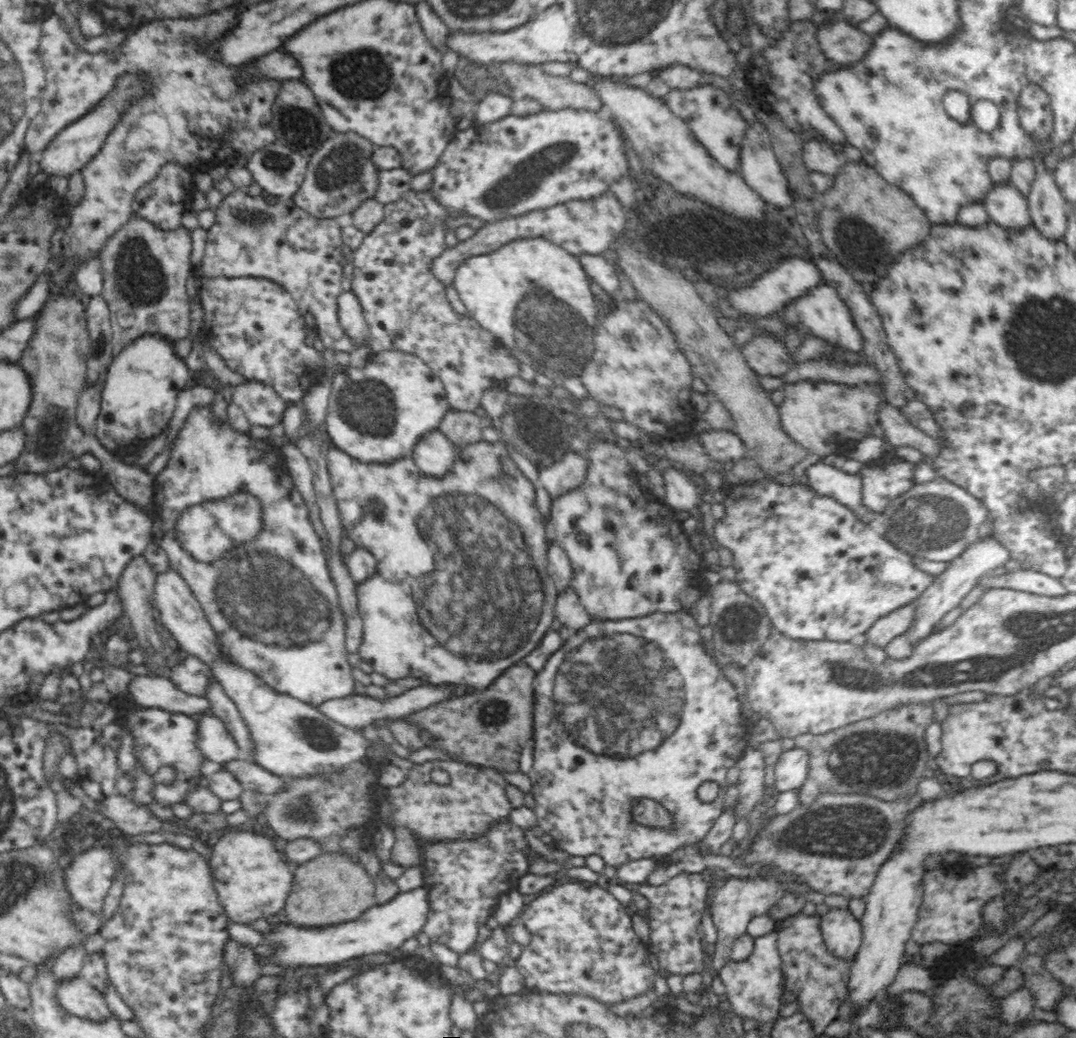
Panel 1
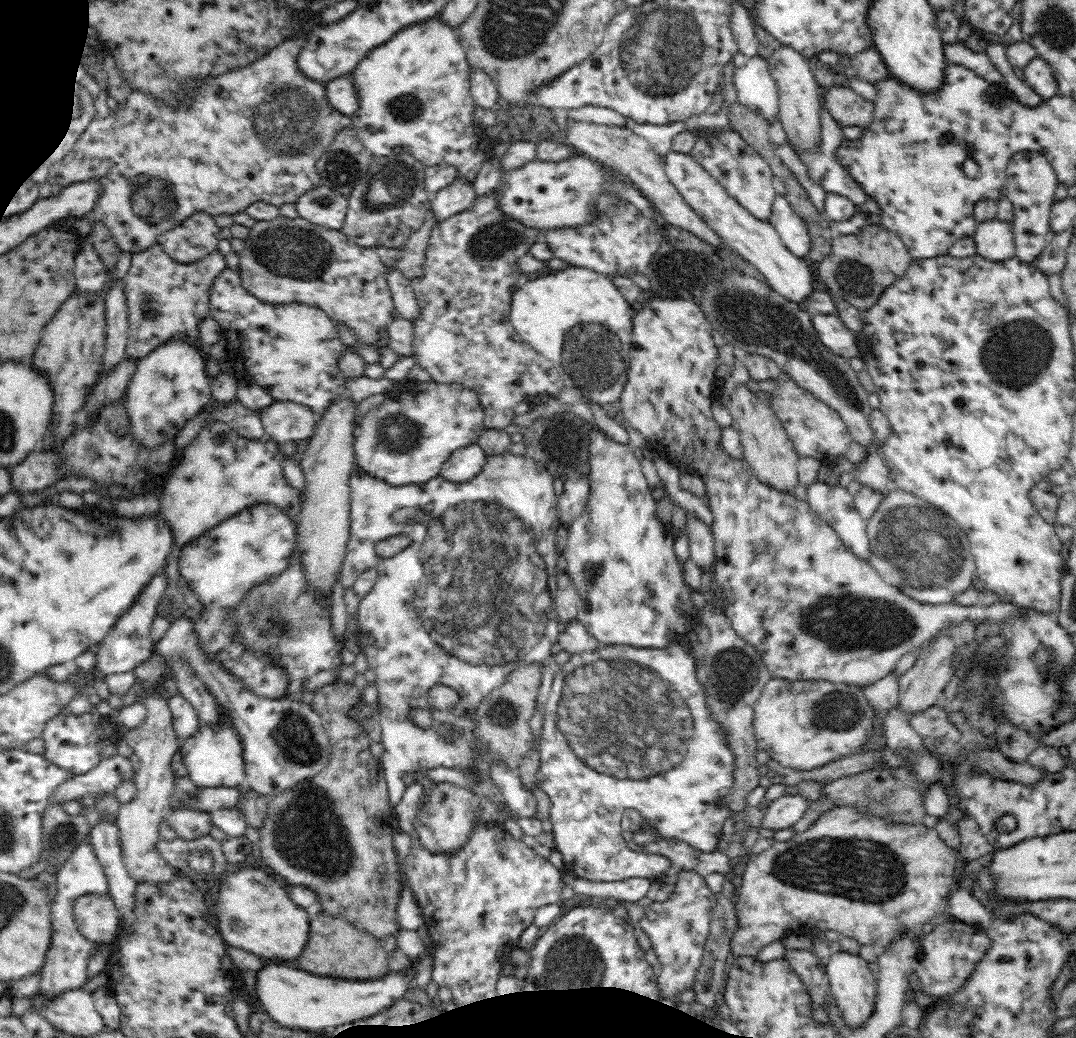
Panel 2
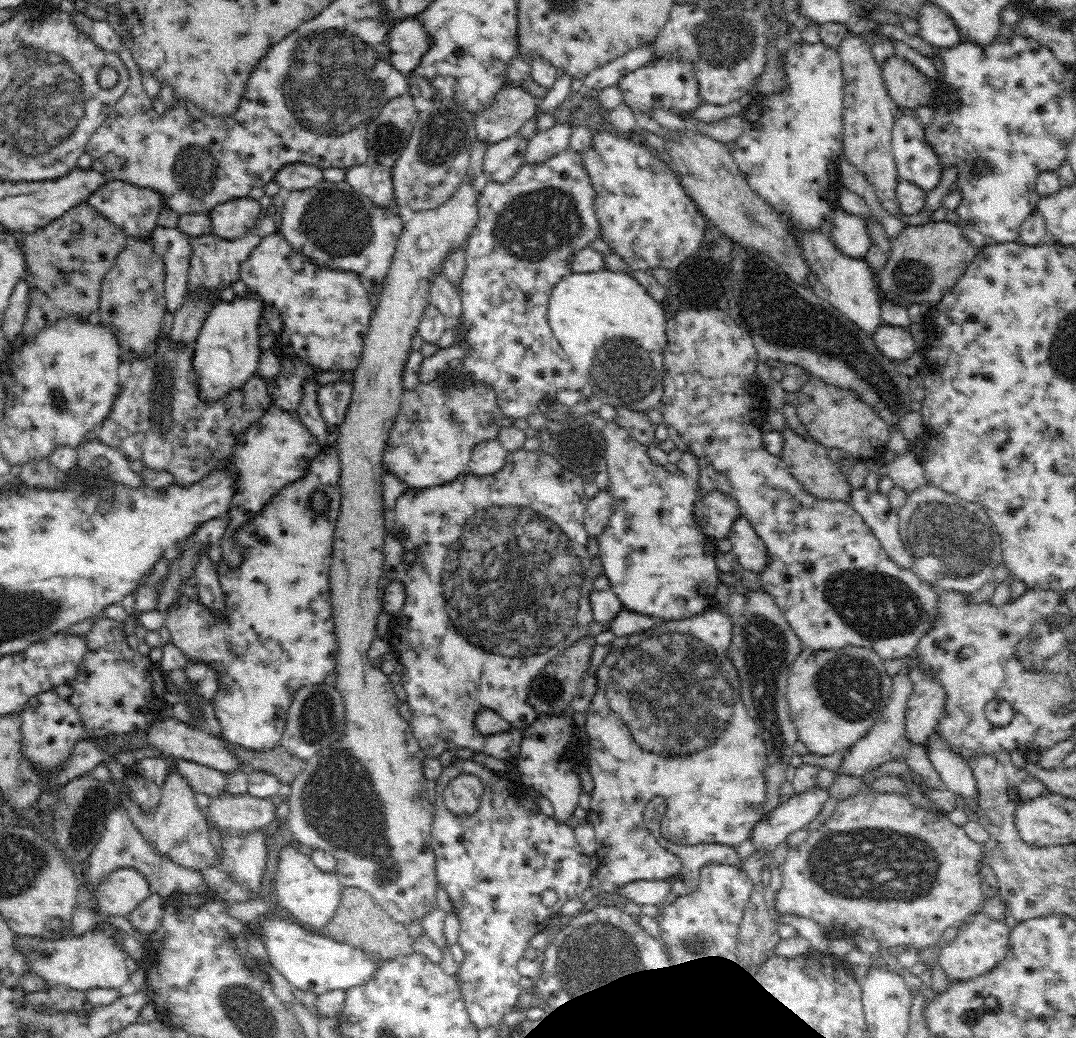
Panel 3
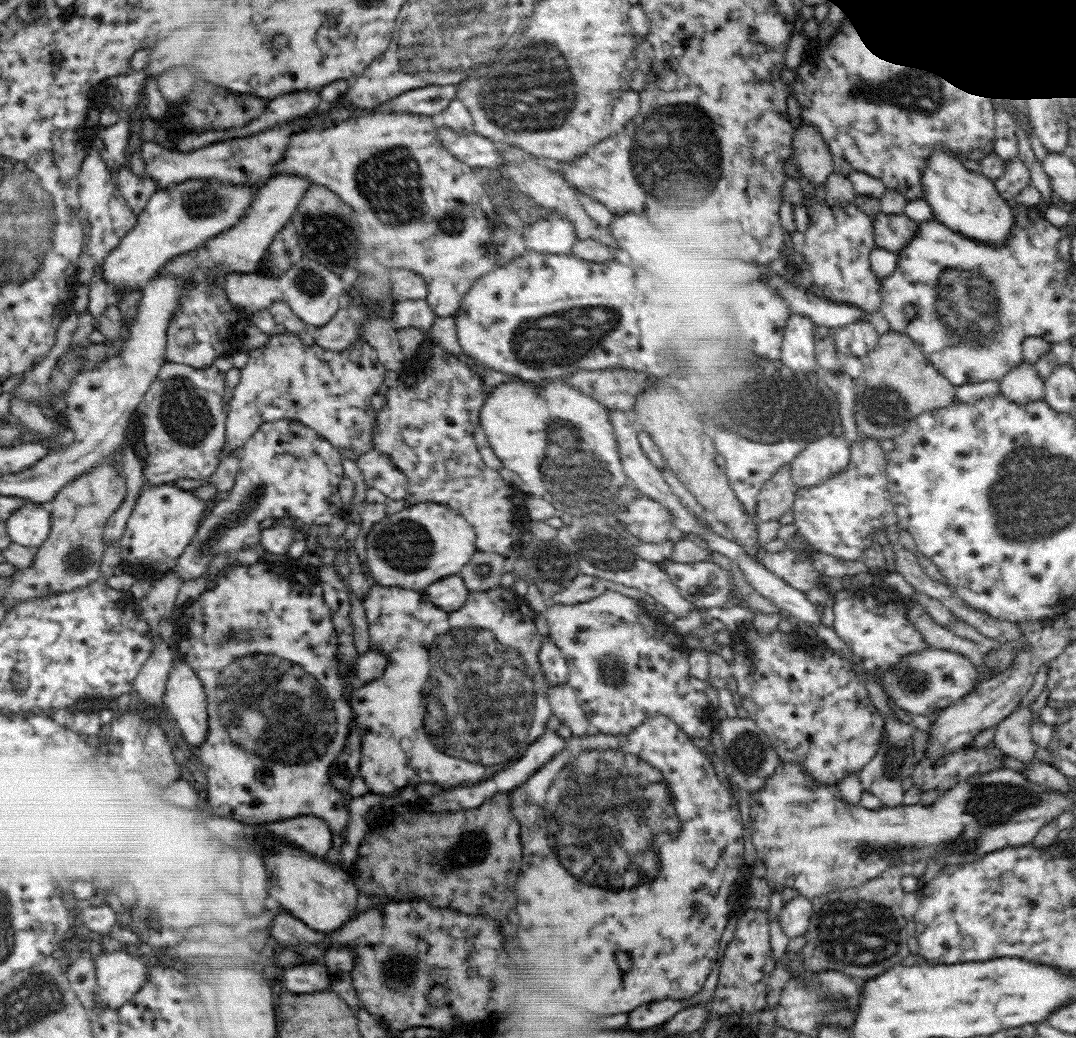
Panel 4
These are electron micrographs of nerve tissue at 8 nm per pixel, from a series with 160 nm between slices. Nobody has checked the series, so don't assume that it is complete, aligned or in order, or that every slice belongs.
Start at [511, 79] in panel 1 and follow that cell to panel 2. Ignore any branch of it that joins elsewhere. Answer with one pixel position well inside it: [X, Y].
[630, 155]

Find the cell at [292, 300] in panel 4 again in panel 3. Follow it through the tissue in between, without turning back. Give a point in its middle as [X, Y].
[375, 181]

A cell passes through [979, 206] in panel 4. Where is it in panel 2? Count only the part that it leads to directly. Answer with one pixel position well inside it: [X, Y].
[903, 26]

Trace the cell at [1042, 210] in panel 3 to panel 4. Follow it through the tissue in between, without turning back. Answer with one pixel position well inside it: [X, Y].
[1025, 384]

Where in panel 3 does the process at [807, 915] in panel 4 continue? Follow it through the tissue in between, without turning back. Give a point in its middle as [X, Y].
[795, 812]

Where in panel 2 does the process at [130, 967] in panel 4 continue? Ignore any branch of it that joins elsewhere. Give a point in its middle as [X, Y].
[96, 916]

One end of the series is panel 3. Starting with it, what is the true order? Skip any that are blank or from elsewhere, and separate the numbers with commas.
3, 2, 1, 4

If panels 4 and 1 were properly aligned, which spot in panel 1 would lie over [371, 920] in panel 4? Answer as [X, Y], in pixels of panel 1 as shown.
[386, 778]

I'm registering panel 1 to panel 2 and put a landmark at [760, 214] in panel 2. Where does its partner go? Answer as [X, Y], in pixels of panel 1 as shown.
[736, 169]

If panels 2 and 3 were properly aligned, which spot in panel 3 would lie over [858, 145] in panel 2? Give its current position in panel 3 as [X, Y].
[922, 123]

